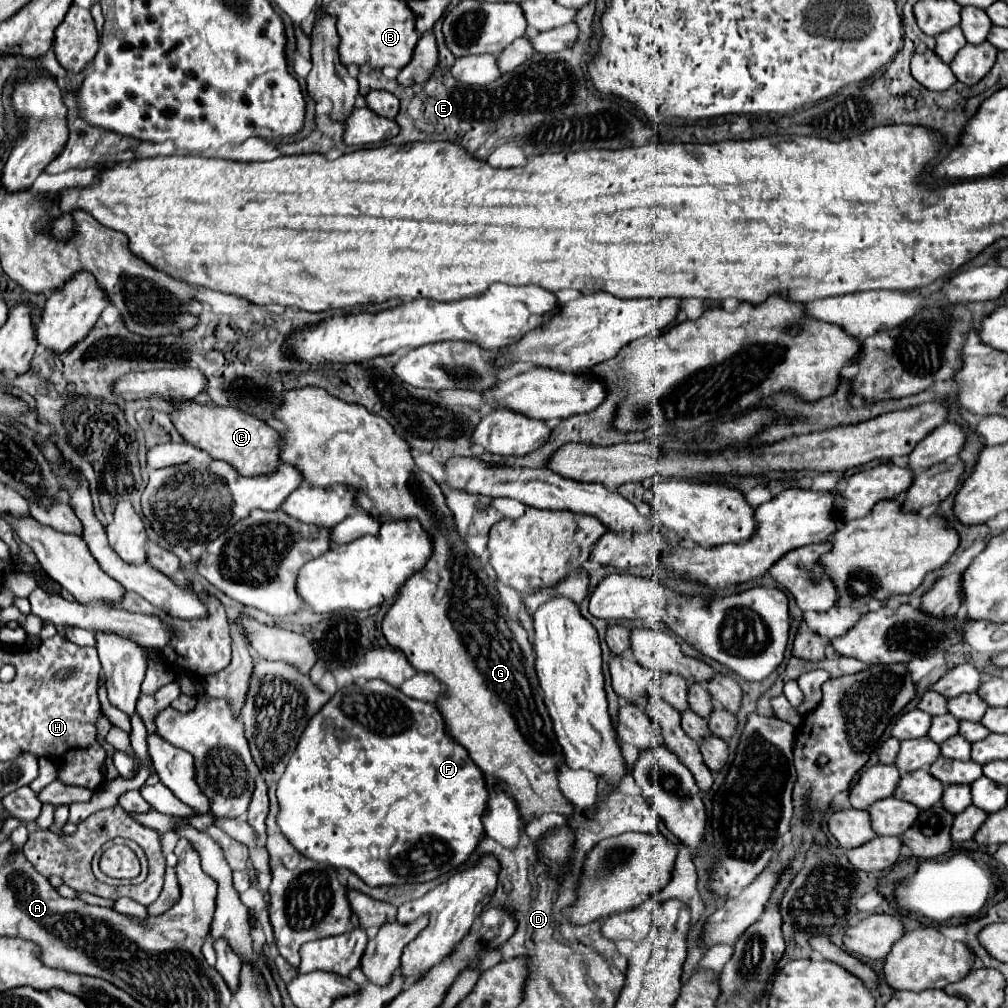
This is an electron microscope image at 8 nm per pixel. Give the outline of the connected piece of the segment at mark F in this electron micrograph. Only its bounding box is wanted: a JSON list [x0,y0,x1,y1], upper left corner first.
[278,679,488,887]

